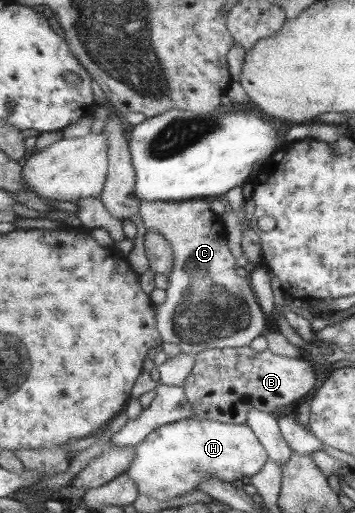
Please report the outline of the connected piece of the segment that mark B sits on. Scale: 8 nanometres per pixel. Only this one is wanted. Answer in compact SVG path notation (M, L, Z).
M249 346L234 348L209 348L195 354L195 365L187 375L183 385L185 397L193 408L193 419L208 419L221 423L243 424L247 410L257 409L275 413L276 409L292 405L299 397L314 391L317 371L308 359L283 357L271 350L255 351Z

